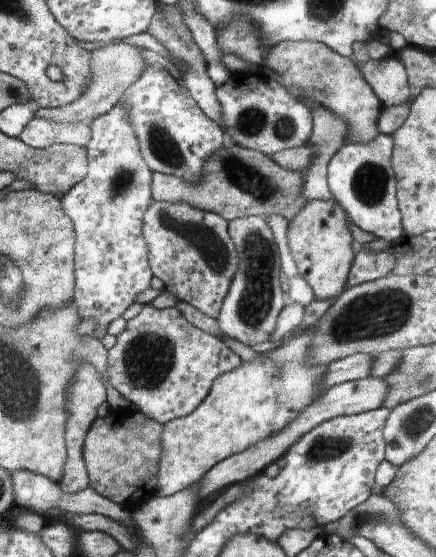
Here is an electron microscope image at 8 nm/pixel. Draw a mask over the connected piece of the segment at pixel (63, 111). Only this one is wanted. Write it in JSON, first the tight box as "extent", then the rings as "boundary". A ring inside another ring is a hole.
{"extent":[35,45,145,126],"boundary":[[[106,45],[106,48],[93,52],[92,70],[93,84],[88,91],[74,103],[66,107],[40,107],[35,106],[35,117],[51,123],[76,124],[84,123],[89,126],[92,121],[106,114],[116,103],[121,100],[124,91],[145,71],[145,62],[139,47],[134,45],[125,46]]]}

